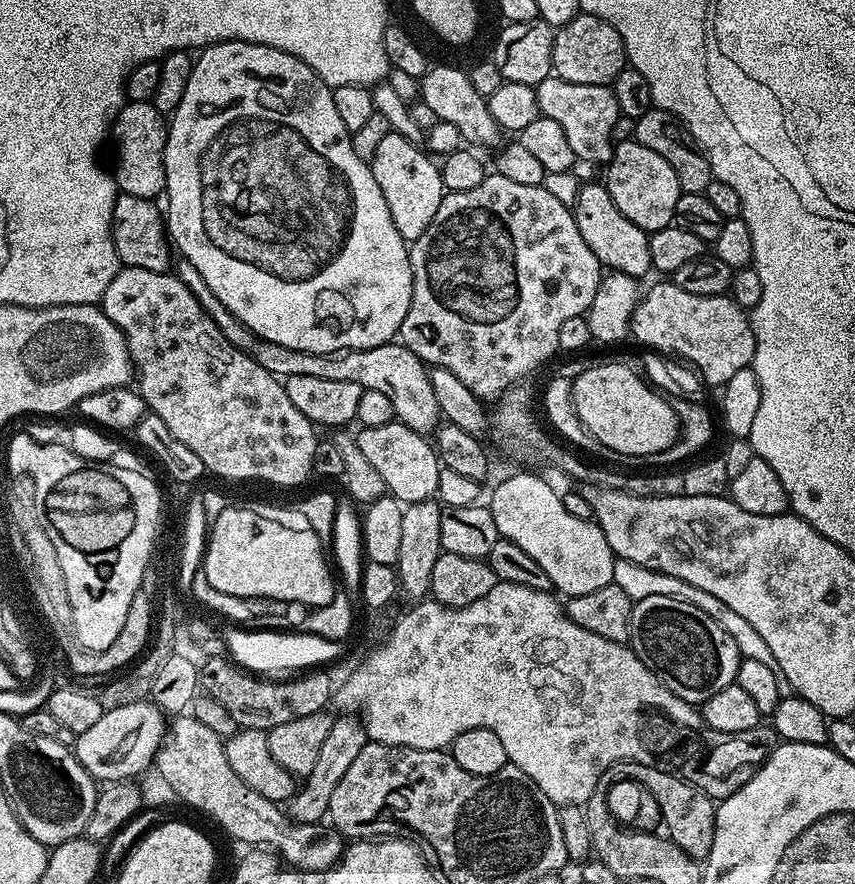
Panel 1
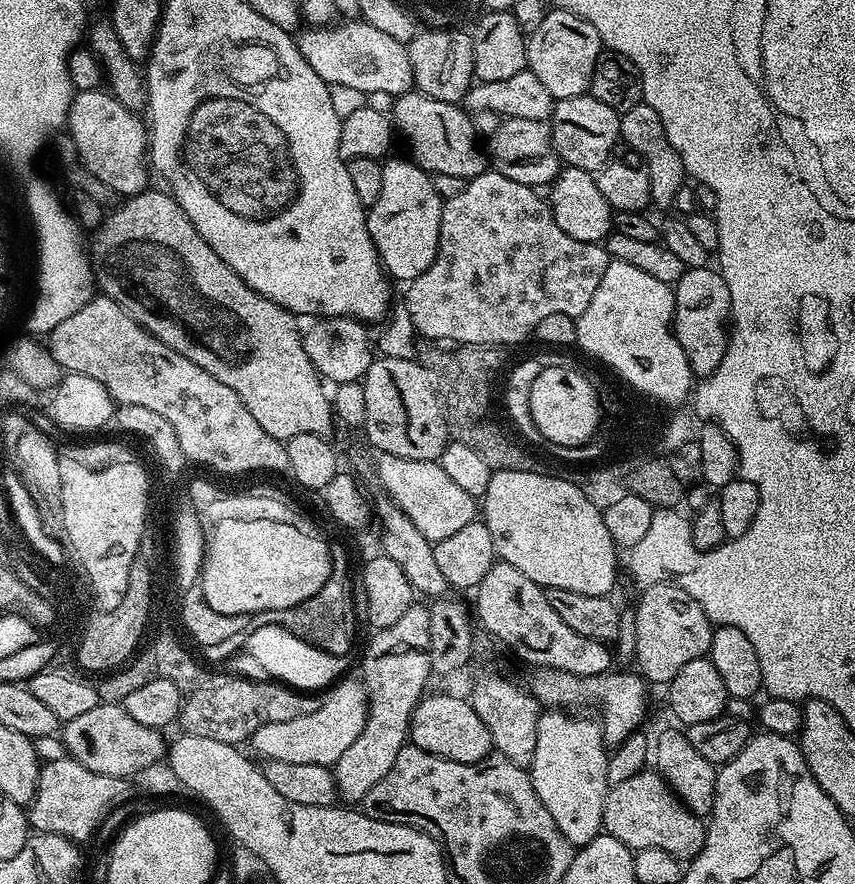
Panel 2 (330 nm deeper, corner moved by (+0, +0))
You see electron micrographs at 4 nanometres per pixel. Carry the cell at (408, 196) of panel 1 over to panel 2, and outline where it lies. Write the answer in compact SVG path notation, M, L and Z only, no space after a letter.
M411 159L383 161L382 190L378 202L367 209L368 229L384 271L393 281L411 282L436 260L442 201L432 185L432 176L423 172Z

